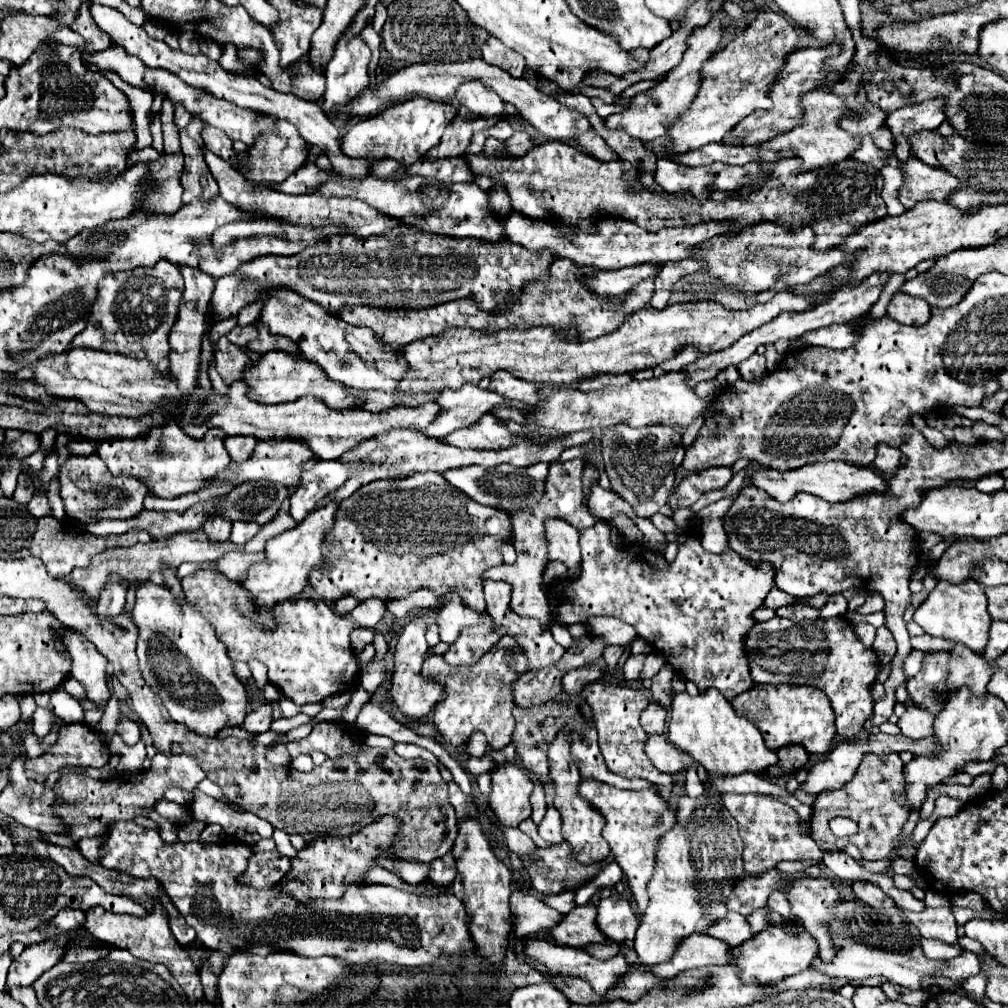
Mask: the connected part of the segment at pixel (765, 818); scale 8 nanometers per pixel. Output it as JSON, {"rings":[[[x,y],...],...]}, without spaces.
{"rings":[[[724,795],[724,807],[738,821],[740,837],[744,841],[742,861],[748,875],[760,875],[780,861],[802,861],[802,859],[822,859],[824,851],[816,845],[810,835],[800,833],[800,817],[794,809],[784,805],[778,799],[766,795]]]}

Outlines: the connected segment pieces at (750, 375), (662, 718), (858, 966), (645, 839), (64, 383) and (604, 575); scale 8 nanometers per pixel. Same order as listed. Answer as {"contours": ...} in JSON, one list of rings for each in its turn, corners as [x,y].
{"contours":[[[[758,353],[750,355],[742,363],[738,363],[738,371],[740,371],[742,379],[746,379],[746,381],[762,379],[766,375],[766,359],[764,359],[764,355],[758,355]]],[[[650,703],[646,707],[646,711],[642,713],[640,717],[640,723],[642,723],[642,729],[650,735],[654,731],[664,731],[666,729],[666,709],[660,707],[658,703]]],[[[844,901],[836,907],[836,915],[828,921],[828,929],[832,931],[832,941],[836,943],[836,957],[828,963],[816,955],[812,961],[812,969],[828,975],[828,977],[846,977],[846,979],[866,979],[874,975],[882,975],[902,987],[920,989],[920,981],[932,977],[936,971],[944,969],[944,961],[930,961],[924,957],[920,949],[920,933],[912,923],[904,919],[902,909],[892,907],[888,911],[876,911],[866,903]]],[[[582,779],[578,793],[580,793],[580,797],[584,797],[584,801],[588,801],[606,819],[604,837],[610,843],[612,855],[618,861],[618,865],[622,867],[622,871],[628,879],[628,885],[632,885],[630,889],[634,893],[638,909],[644,911],[648,905],[646,883],[652,877],[656,843],[676,823],[674,809],[670,809],[666,803],[662,803],[658,799],[658,795],[650,789],[622,791],[622,789],[608,787],[596,779]]],[[[72,349],[50,355],[40,359],[32,369],[36,373],[36,381],[46,387],[46,391],[62,399],[76,399],[90,411],[108,415],[146,415],[150,409],[162,407],[162,403],[178,391],[176,381],[170,375],[156,375],[152,363],[94,349]]],[[[596,523],[596,527],[588,527],[584,531],[580,531],[580,547],[582,547],[582,571],[580,571],[580,577],[576,579],[562,579],[562,581],[556,581],[554,585],[548,585],[548,605],[552,607],[552,621],[556,623],[562,623],[562,625],[572,625],[572,623],[586,623],[590,617],[616,617],[616,619],[622,619],[624,623],[632,625],[638,633],[638,637],[642,637],[644,641],[654,645],[658,651],[662,651],[662,655],[666,659],[670,659],[672,663],[670,665],[676,665],[674,661],[678,657],[684,657],[684,663],[680,663],[680,669],[676,669],[678,673],[682,673],[688,681],[694,681],[696,687],[700,691],[706,691],[708,687],[716,687],[728,701],[732,701],[736,695],[748,691],[754,687],[754,681],[752,681],[752,675],[750,675],[750,667],[748,667],[748,655],[744,651],[744,635],[748,635],[748,631],[756,625],[756,621],[752,619],[752,613],[764,605],[764,599],[766,595],[770,593],[770,589],[774,587],[774,567],[770,563],[752,563],[740,555],[736,555],[736,551],[728,549],[726,553],[710,553],[702,547],[700,543],[700,535],[698,533],[690,533],[688,539],[680,545],[678,549],[678,555],[672,563],[668,563],[664,559],[664,551],[650,551],[650,557],[646,555],[646,551],[632,551],[628,547],[614,547],[610,543],[610,527],[606,523]]]]}

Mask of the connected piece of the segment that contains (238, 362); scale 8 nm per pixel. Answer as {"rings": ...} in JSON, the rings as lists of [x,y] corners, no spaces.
{"rings":[[[220,337],[216,343],[214,357],[216,357],[216,371],[224,379],[226,387],[230,387],[236,381],[242,381],[244,367],[250,363],[242,347],[228,343],[228,337]]]}

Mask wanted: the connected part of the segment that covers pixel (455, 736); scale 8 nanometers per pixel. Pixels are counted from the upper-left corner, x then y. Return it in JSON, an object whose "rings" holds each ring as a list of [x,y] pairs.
{"rings":[[[502,637],[500,643],[490,649],[476,665],[448,667],[442,655],[432,655],[424,661],[424,679],[436,679],[444,687],[444,701],[434,709],[432,723],[444,743],[452,745],[458,753],[464,751],[472,733],[484,733],[492,749],[504,749],[512,741],[514,717],[512,717],[512,681],[526,673],[526,655],[518,649],[512,637]]]}

